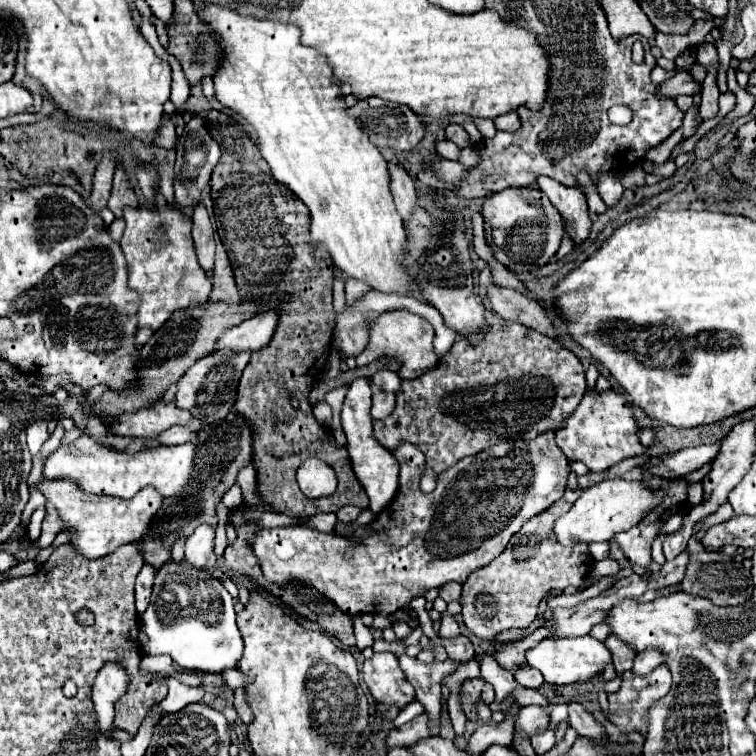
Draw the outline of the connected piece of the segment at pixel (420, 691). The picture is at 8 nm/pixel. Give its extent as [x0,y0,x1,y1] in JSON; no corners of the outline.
[399,655,459,735]

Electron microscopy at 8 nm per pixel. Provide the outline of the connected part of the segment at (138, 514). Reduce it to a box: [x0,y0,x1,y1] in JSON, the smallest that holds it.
[35,479,163,559]

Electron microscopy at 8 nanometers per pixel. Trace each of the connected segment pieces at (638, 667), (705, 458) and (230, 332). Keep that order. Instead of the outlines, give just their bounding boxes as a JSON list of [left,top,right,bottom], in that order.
[[631,651,663,675],[651,439,721,477],[213,311,277,353]]

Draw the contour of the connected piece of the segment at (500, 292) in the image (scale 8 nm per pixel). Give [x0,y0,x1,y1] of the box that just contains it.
[487,283,557,337]

